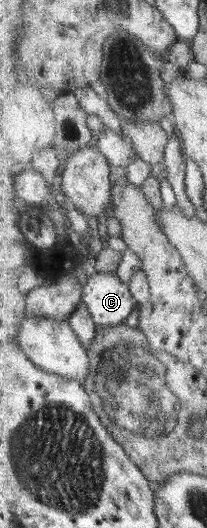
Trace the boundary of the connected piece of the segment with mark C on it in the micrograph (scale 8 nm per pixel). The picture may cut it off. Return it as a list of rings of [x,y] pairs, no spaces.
[[[116,272],[94,273],[83,288],[83,302],[96,325],[114,326],[128,321],[139,302],[129,284]]]

